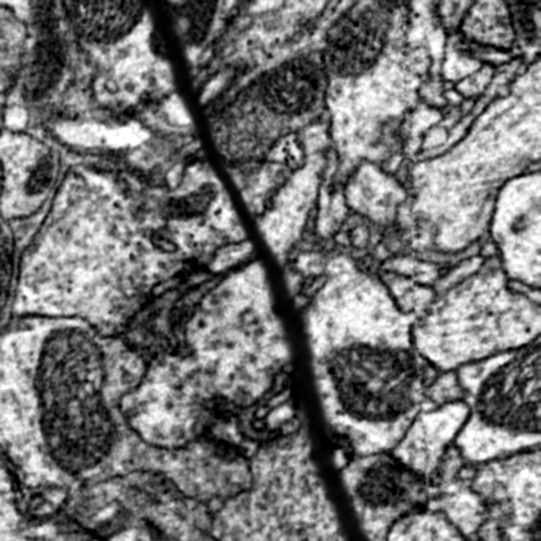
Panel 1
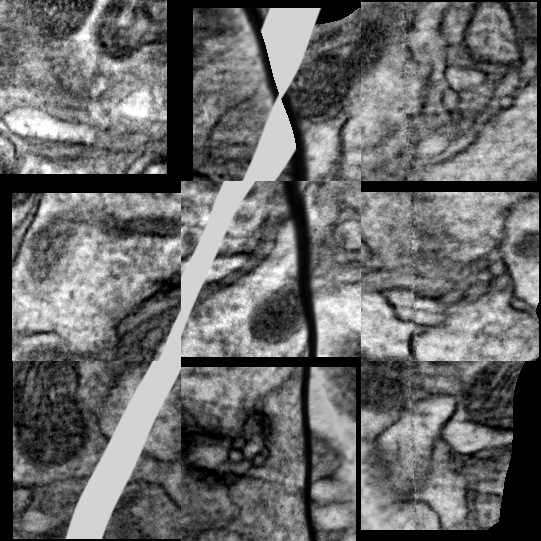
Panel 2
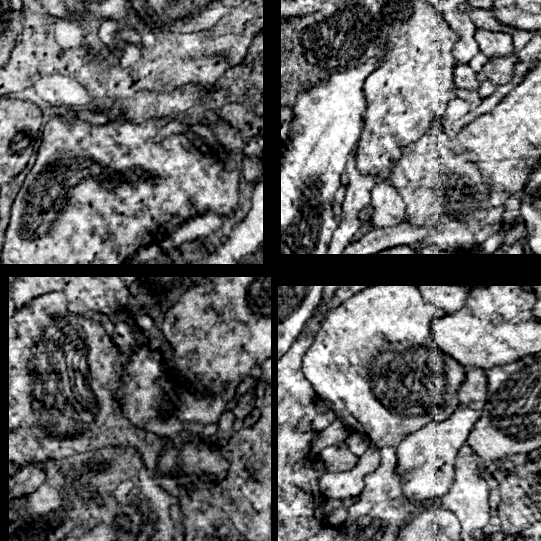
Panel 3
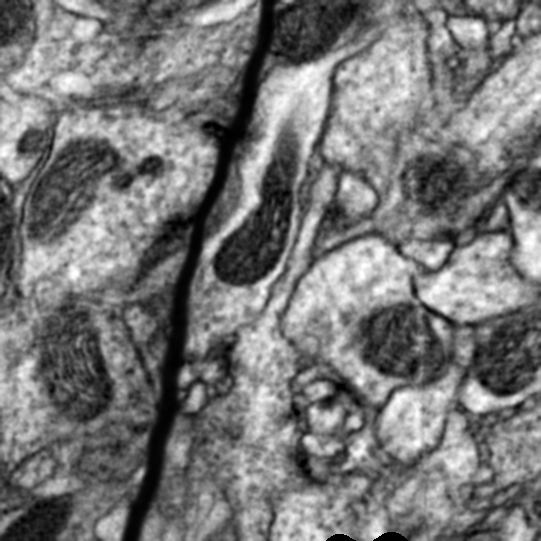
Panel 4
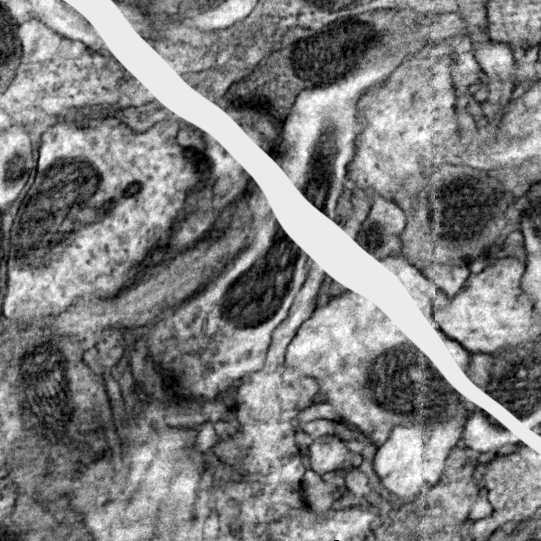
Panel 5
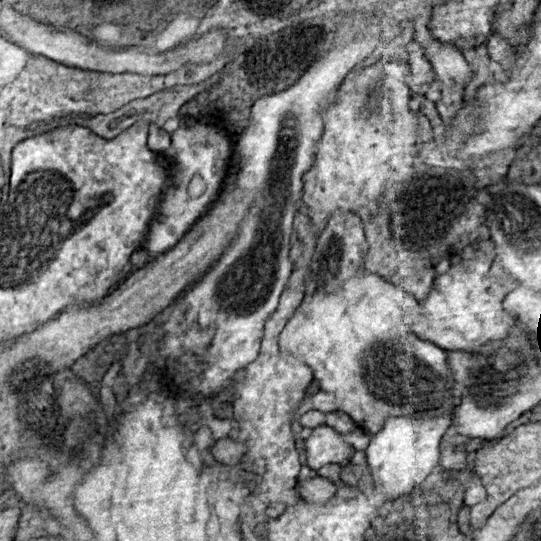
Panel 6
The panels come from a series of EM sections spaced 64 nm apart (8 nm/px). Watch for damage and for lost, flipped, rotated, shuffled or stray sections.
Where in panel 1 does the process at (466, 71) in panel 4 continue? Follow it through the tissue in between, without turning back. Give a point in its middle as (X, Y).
(473, 86)

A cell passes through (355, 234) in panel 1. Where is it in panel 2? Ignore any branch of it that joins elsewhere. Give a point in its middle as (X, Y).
(357, 235)

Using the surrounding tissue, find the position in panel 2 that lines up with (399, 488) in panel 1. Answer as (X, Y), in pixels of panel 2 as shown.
(386, 474)

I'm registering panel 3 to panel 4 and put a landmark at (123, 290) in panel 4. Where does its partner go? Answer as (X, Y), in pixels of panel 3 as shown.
(116, 308)

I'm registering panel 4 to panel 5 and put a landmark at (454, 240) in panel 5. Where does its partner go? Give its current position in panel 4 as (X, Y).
(435, 216)

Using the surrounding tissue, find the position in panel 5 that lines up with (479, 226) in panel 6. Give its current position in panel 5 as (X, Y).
(515, 232)

